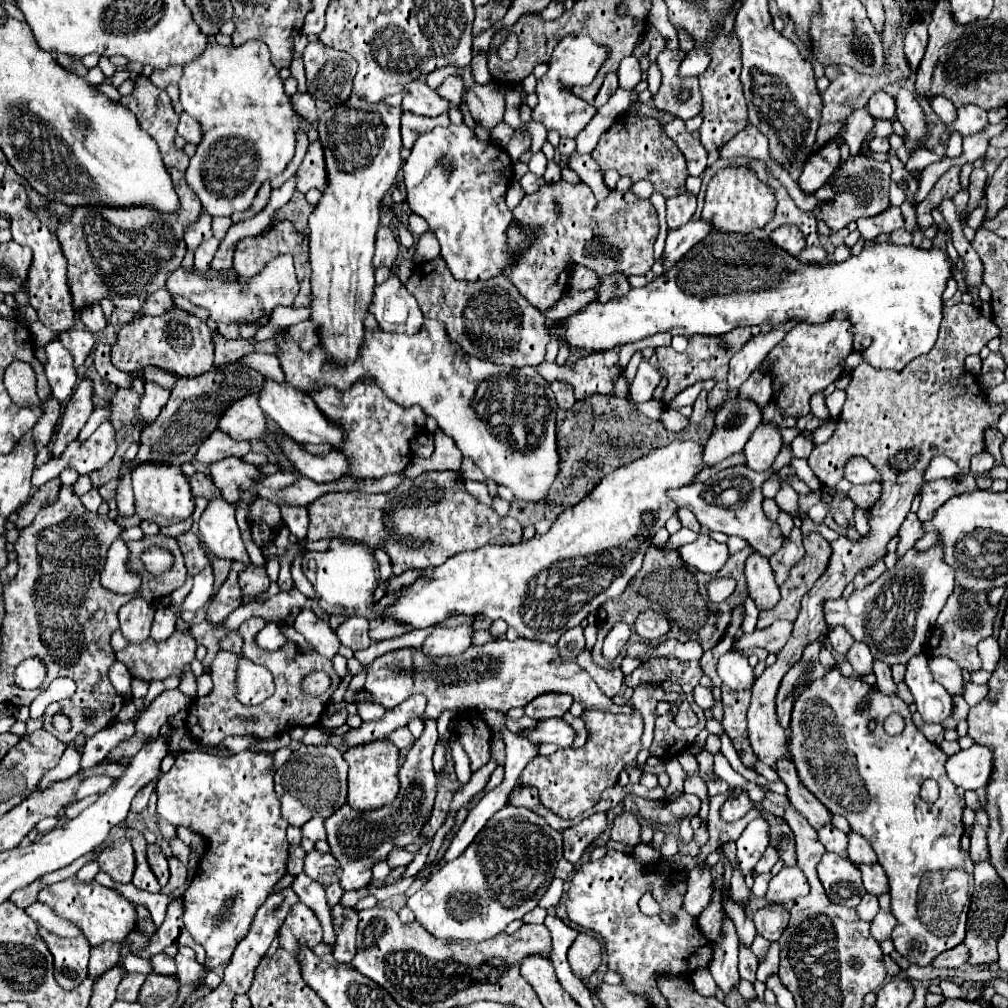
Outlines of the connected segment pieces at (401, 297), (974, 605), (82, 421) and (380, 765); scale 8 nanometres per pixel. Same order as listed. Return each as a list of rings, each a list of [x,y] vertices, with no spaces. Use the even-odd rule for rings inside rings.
[[[396,275],[374,287],[370,313],[380,323],[380,329],[390,333],[412,335],[420,331],[424,321],[416,297],[408,293],[404,283]]]
[[[958,587],[954,589],[954,593],[948,597],[948,603],[944,605],[942,613],[938,615],[936,627],[930,635],[926,653],[930,655],[946,655],[950,659],[954,659],[962,669],[966,671],[974,671],[980,669],[980,659],[976,653],[976,645],[986,639],[988,635],[992,635],[992,623],[994,623],[994,615],[996,615],[996,607],[990,607],[986,601],[986,593],[984,595],[964,595],[964,591],[960,591]]]
[[[84,377],[78,387],[74,389],[64,413],[62,413],[62,419],[60,419],[60,427],[56,431],[56,439],[54,439],[54,457],[60,455],[64,451],[64,447],[78,437],[78,433],[82,431],[82,427],[86,425],[88,417],[92,415],[94,411],[94,405],[92,405],[92,397],[94,397],[94,381],[90,377]]]
[[[372,741],[366,745],[352,747],[344,753],[344,759],[350,765],[348,773],[348,805],[354,811],[374,811],[380,807],[388,807],[398,797],[398,749],[388,741]]]

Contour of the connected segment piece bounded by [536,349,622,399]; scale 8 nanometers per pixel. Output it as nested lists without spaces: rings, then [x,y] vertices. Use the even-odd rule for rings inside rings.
[[[594,351],[584,357],[570,357],[570,363],[560,367],[556,363],[540,363],[536,369],[548,383],[560,379],[574,387],[576,399],[584,399],[592,393],[614,393],[614,381],[622,369],[618,363],[618,351]]]

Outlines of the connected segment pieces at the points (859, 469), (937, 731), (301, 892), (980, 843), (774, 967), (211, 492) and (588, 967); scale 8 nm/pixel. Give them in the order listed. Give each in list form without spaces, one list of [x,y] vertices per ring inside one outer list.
[[[852,457],[852,459],[848,459],[848,463],[844,465],[844,477],[850,483],[872,483],[872,481],[880,481],[878,471],[864,457]]]
[[[918,713],[912,715],[912,721],[914,725],[930,739],[930,741],[936,741],[936,743],[942,743],[944,741],[944,727],[942,725],[928,725],[922,721],[922,717]]]
[[[300,873],[296,877],[296,881],[292,883],[292,889],[296,891],[296,895],[300,897],[300,901],[310,907],[318,921],[322,923],[324,929],[324,943],[334,945],[334,935],[332,935],[332,919],[330,919],[330,905],[326,901],[324,895],[324,887],[320,883],[316,883],[314,879],[310,879],[306,873]]]
[[[980,809],[976,813],[976,821],[974,821],[974,829],[970,835],[970,857],[974,863],[982,863],[988,861],[988,839],[986,839],[986,831],[988,831],[988,815],[984,809]]]
[[[772,943],[768,955],[762,959],[762,963],[760,963],[760,967],[758,967],[756,979],[762,981],[762,983],[768,981],[768,977],[778,971],[778,963],[780,963],[780,959],[778,959],[778,943]]]
[[[198,471],[198,473],[192,475],[188,481],[190,481],[192,493],[194,493],[196,497],[204,497],[204,499],[216,499],[216,497],[222,497],[222,495],[220,495],[220,489],[214,487],[212,479],[208,479],[206,473],[200,473],[200,471]]]
[[[580,933],[568,949],[568,963],[576,977],[586,981],[602,963],[602,943],[590,933]]]

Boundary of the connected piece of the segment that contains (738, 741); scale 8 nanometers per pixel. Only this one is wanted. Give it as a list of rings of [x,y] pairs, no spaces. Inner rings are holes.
[[[722,687],[722,701],[724,701],[724,729],[730,735],[746,769],[754,771],[752,765],[758,763],[758,757],[750,747],[746,731],[746,711],[750,707],[750,691],[732,691],[730,687]]]

